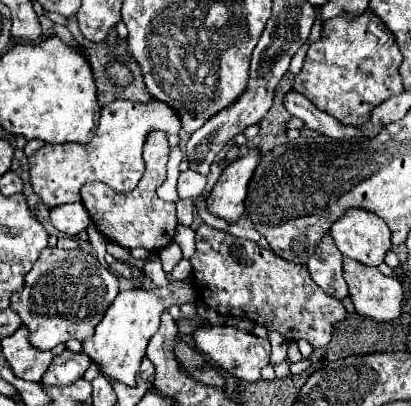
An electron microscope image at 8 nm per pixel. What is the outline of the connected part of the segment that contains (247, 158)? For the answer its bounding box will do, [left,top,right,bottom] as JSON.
[207,148,263,222]

